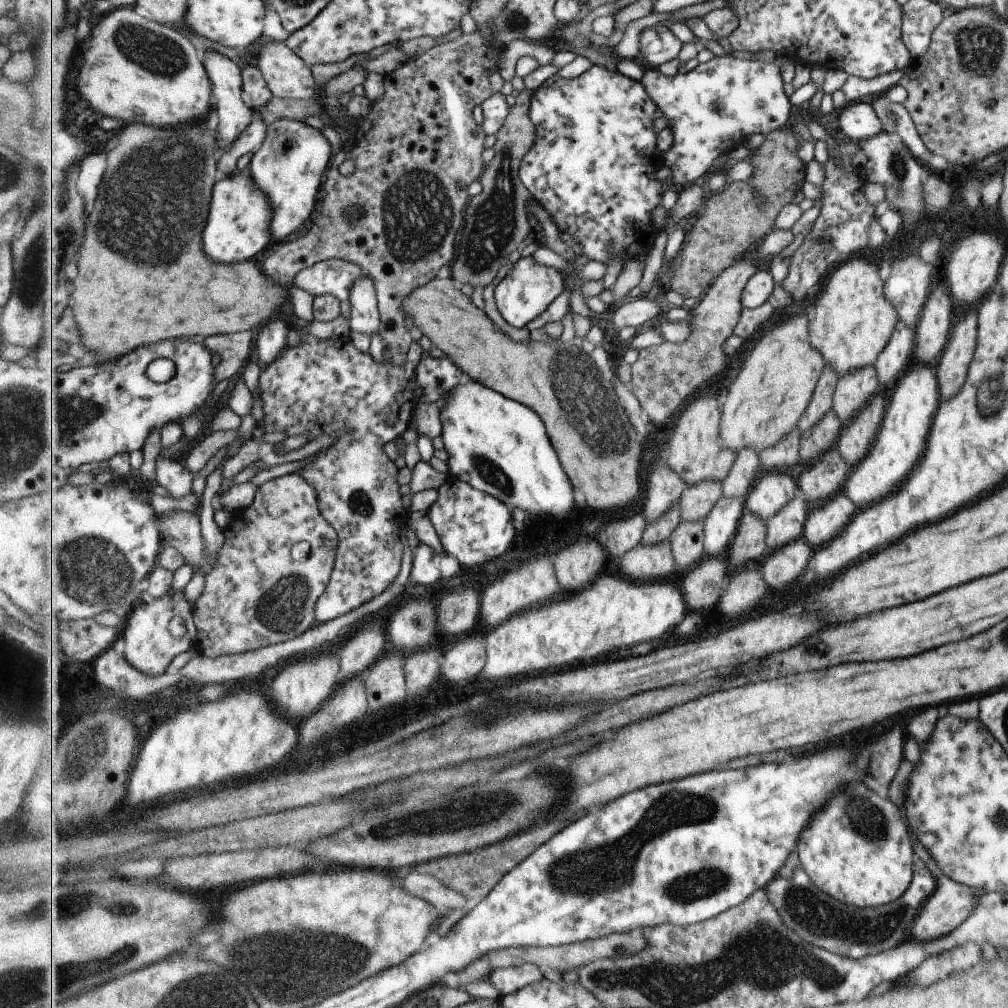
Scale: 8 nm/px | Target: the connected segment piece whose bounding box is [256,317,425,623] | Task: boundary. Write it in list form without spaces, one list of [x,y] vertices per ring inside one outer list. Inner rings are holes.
[[[298,318],[295,322],[296,332],[300,333],[300,336],[303,338],[303,341],[295,347],[288,348],[260,375],[260,392],[261,399],[264,402],[264,412],[265,412],[265,421],[257,426],[256,434],[265,434],[267,432],[285,432],[287,438],[289,436],[300,436],[300,434],[307,434],[309,436],[309,441],[316,440],[316,438],[322,438],[324,434],[327,434],[335,439],[335,443],[324,450],[316,453],[315,459],[301,468],[298,472],[299,475],[302,475],[308,482],[311,482],[314,485],[314,488],[317,488],[317,491],[320,494],[320,502],[322,512],[325,514],[325,517],[337,528],[339,535],[341,536],[341,546],[338,549],[337,556],[337,568],[334,571],[333,580],[330,583],[329,589],[325,592],[324,596],[318,601],[317,606],[317,621],[320,622],[330,622],[338,617],[343,617],[344,614],[352,612],[355,608],[360,608],[362,604],[374,600],[376,596],[380,596],[382,592],[388,590],[388,586],[400,576],[402,572],[402,560],[404,560],[404,542],[402,542],[402,528],[410,525],[411,513],[409,508],[404,504],[404,496],[400,492],[400,468],[396,466],[396,462],[386,454],[386,444],[392,442],[392,440],[397,440],[402,437],[402,434],[410,428],[411,420],[414,416],[416,405],[419,402],[419,397],[417,391],[419,390],[419,372],[421,368],[421,362],[424,358],[423,344],[420,344],[419,341],[414,341],[411,346],[411,353],[409,362],[404,366],[398,366],[390,361],[384,360],[383,362],[376,362],[372,352],[358,350],[351,342],[345,342],[344,339],[324,339],[315,336],[308,330],[312,326],[312,322],[316,321],[316,318],[313,321],[304,320],[304,318]]]

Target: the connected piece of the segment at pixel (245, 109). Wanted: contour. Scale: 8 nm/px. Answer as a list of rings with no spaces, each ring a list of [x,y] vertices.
[[[218,51],[204,52],[204,60],[208,74],[213,82],[213,92],[218,98],[219,113],[221,114],[218,128],[222,148],[226,143],[234,142],[243,132],[246,132],[254,120],[254,109],[246,102],[243,91],[243,70],[232,60]]]

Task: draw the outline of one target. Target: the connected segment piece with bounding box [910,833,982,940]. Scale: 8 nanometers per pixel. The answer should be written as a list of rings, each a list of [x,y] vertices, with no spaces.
[[[911,833],[910,836],[915,856],[925,862],[926,866],[930,868],[930,872],[936,876],[935,881],[937,882],[935,891],[927,898],[926,902],[921,906],[919,914],[914,919],[910,934],[914,934],[916,940],[934,940],[934,938],[940,938],[944,934],[950,934],[956,926],[960,926],[971,915],[979,904],[979,895],[982,891],[970,888],[959,882],[952,882],[950,878],[939,870],[934,860],[932,860],[931,854],[927,853],[927,850],[921,846]]]

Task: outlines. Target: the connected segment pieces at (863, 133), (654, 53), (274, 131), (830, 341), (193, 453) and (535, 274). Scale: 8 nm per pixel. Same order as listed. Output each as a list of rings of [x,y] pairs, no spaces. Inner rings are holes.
[[[868,101],[845,104],[839,113],[838,122],[846,138],[858,143],[869,136],[884,131],[882,123]]]
[[[648,27],[641,36],[641,52],[644,58],[648,61],[648,67],[657,68],[660,64],[666,64],[674,58],[680,56],[682,48],[684,48],[684,42],[670,30],[669,27]]]
[[[278,118],[269,127],[269,135],[263,147],[255,152],[251,162],[252,176],[257,180],[262,190],[268,191],[275,204],[275,219],[273,222],[274,245],[283,244],[308,227],[319,212],[319,199],[324,194],[324,186],[328,170],[332,167],[334,148],[330,140],[322,134],[318,127],[310,125],[304,119],[280,119]]]
[[[856,256],[844,262],[830,274],[822,294],[818,296],[814,306],[814,321],[811,323],[811,345],[816,347],[822,354],[826,365],[832,367],[840,376],[860,367],[874,365],[878,354],[886,346],[896,321],[899,319],[894,305],[886,298],[883,288],[884,282],[878,273],[880,266],[870,262],[872,258]]]
[[[238,429],[229,431],[218,431],[199,442],[193,449],[189,449],[184,456],[186,465],[192,472],[200,472],[222,448],[238,440],[240,432]]]
[[[530,255],[520,258],[514,265],[514,270],[497,284],[495,298],[506,321],[512,326],[523,328],[532,320],[540,318],[556,302],[556,298],[562,296],[564,284],[566,284],[564,274],[558,268],[538,264],[536,258]]]

